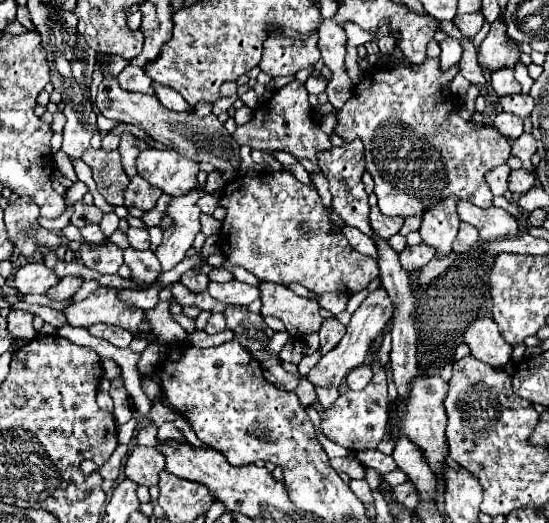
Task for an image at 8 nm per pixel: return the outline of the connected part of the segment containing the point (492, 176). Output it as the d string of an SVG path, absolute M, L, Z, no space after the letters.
M500 165L500 167L492 169L490 173L486 173L486 181L494 195L504 195L508 191L508 175L510 175L508 165Z

